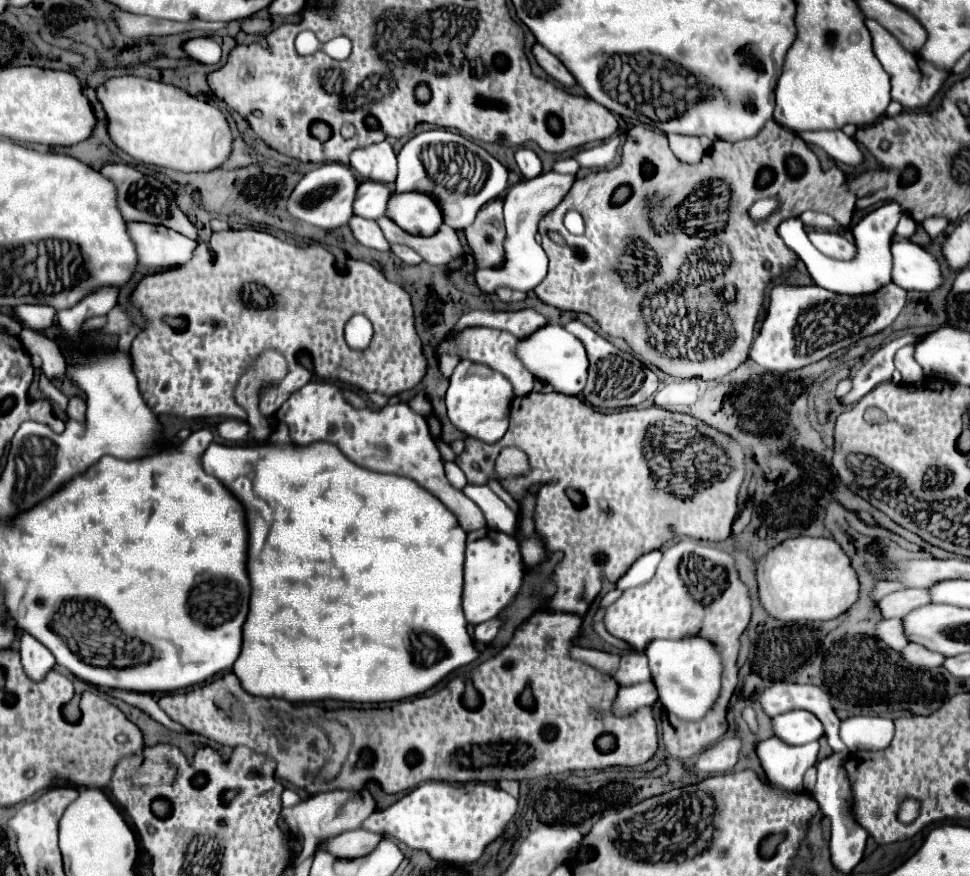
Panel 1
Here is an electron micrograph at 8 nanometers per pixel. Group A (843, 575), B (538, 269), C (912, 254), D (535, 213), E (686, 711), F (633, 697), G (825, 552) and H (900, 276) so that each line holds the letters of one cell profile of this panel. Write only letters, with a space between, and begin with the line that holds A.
A G
B D
C H
E
F

